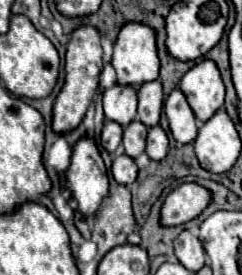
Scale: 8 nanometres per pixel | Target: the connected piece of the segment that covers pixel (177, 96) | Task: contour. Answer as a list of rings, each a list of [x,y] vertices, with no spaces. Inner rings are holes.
[[[175,89],[167,97],[165,115],[167,115],[167,121],[169,121],[171,135],[177,143],[187,145],[187,143],[195,141],[195,137],[197,137],[197,119],[195,119],[187,99],[183,99],[183,93],[179,89]]]

